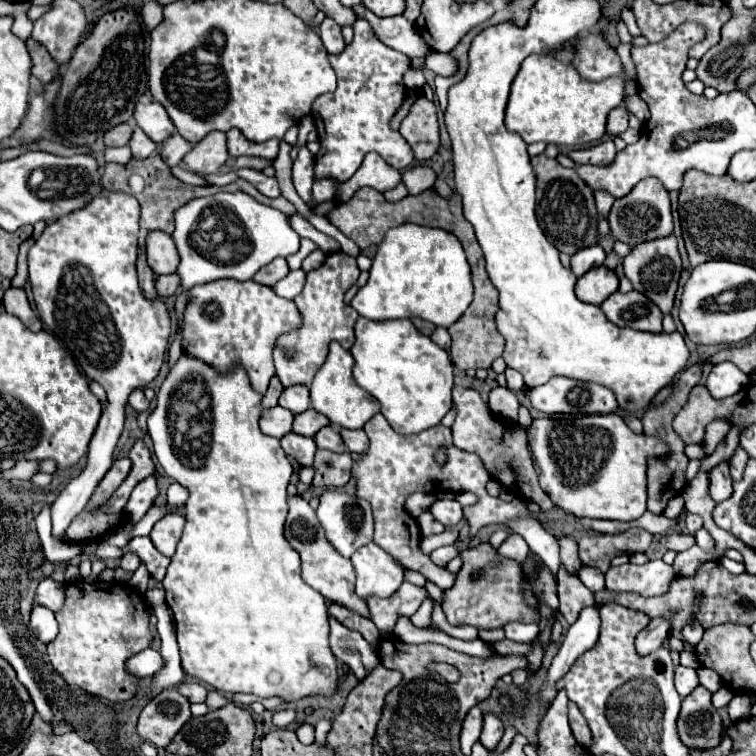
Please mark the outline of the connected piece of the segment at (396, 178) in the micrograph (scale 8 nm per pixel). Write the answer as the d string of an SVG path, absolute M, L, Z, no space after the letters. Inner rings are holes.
M369 152L361 168L355 172L355 176L341 184L337 202L339 204L349 202L355 196L355 192L365 186L375 188L377 192L387 192L395 188L399 182L401 182L401 172L397 172L395 168L389 168L389 164L385 164L385 160L377 156L377 152Z

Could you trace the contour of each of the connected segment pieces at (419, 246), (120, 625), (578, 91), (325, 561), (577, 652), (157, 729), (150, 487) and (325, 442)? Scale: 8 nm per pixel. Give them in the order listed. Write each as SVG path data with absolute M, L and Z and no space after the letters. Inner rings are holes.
M419 224L391 228L379 244L367 284L355 294L351 306L371 320L423 318L449 328L473 300L471 270L461 242L451 232Z
M71 582L61 610L55 612L59 636L47 646L53 670L71 686L89 694L109 698L113 702L131 700L139 692L139 680L125 672L125 660L133 652L151 646L153 632L149 628L151 606L145 598L125 582Z
M533 54L523 60L519 74L513 80L505 124L511 132L521 134L527 144L543 140L557 146L581 146L595 142L605 134L607 114L611 108L621 106L623 96L625 82L621 78L589 82L579 76L571 62Z
M303 496L289 498L289 516L285 522L285 538L301 554L301 576L313 590L323 594L329 602L339 604L359 616L365 616L365 618L371 616L367 602L355 594L355 572L353 572L351 560L341 558L341 554L329 544L329 540L325 540L325 530L321 528L319 520L315 516L315 510L309 506L309 502Z
M589 606L583 608L583 612L579 614L577 622L569 628L569 632L563 636L561 642L561 650L559 654L553 658L553 664L547 672L547 682L545 688L541 690L541 700L545 704L551 704L557 696L555 690L555 682L565 676L565 672L571 668L571 664L589 648L595 646L597 638L599 638L599 606Z
M163 690L139 716L139 736L157 748L165 748L185 722L191 718L191 702L177 690Z
M153 476L141 480L135 486L135 490L133 490L133 494L131 494L131 498L129 498L127 506L125 506L125 514L129 516L129 520L139 522L145 516L145 512L155 504L157 496L159 496L157 480Z
M325 426L321 428L321 432L317 432L315 438L315 444L317 448L325 448L325 450L331 450L331 452L345 452L345 444L343 444L343 438L339 436L339 432L333 428L333 426Z

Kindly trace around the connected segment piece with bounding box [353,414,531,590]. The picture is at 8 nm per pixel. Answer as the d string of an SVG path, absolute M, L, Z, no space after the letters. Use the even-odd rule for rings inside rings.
M375 414L363 428L369 436L369 450L367 454L353 464L353 476L357 478L357 496L365 498L373 506L373 518L375 518L375 542L389 552L395 560L399 560L405 568L411 568L415 564L415 570L421 572L429 582L437 584L441 590L455 584L457 574L443 570L435 566L421 550L421 530L409 512L405 512L403 502L411 492L426 492L437 494L442 491L473 492L477 494L479 502L475 506L467 506L463 509L464 517L470 526L469 535L459 544L458 552L469 548L471 539L477 534L479 528L487 524L503 524L505 520L513 516L531 516L531 512L525 508L525 504L515 498L513 502L503 502L499 498L493 498L487 494L485 484L489 480L487 470L483 468L483 462L477 454L469 454L463 450L457 450L451 444L451 430L445 426L433 426L425 432L419 432L415 436L403 436L397 434L383 414ZM439 446L447 446L449 460L445 466L439 466L433 458L435 450Z

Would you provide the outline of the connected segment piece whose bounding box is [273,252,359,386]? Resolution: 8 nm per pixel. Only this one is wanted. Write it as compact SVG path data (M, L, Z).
M331 252L327 254L327 260L317 270L311 270L307 274L305 288L299 296L295 296L297 310L301 312L303 324L301 328L283 334L277 338L275 350L273 350L273 364L275 364L275 376L281 380L283 386L293 384L305 384L309 386L315 372L321 368L321 364L327 358L327 348L333 340L337 340L343 348L351 348L355 342L355 320L359 314L343 302L343 294L357 282L359 268L353 256L345 252Z

